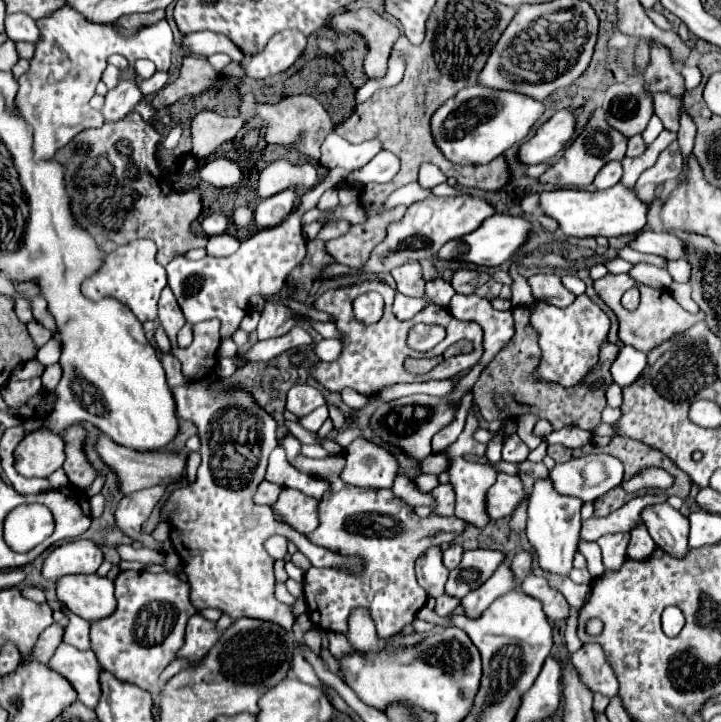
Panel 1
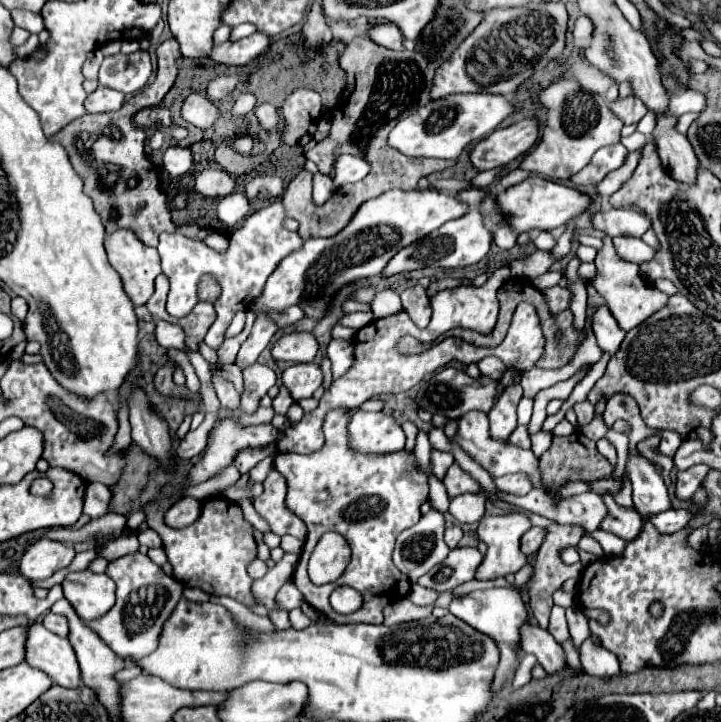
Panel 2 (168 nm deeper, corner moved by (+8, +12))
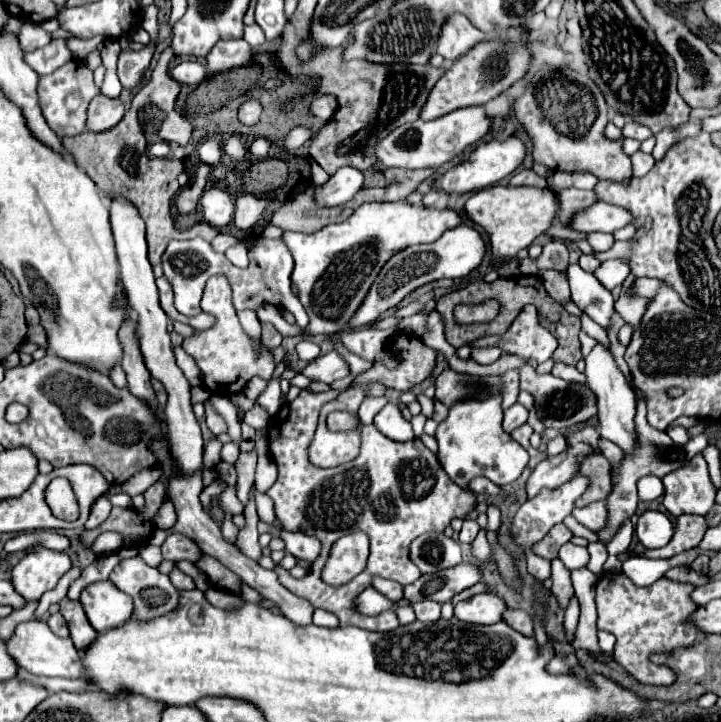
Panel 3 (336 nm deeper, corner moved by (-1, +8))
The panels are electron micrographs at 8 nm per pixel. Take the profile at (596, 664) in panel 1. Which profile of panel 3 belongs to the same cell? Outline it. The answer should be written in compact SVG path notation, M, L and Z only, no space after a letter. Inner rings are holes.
M560 558L550 560L552 564L552 594L556 594L562 608L568 606L570 596L574 594L574 588L570 584L570 570L562 564Z

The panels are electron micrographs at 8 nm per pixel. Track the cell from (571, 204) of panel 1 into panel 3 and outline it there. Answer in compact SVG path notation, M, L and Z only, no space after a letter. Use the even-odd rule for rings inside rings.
M488 186L478 192L474 192L466 206L464 206L468 218L482 226L490 238L490 252L492 252L492 264L500 262L498 274L500 276L514 276L518 270L508 270L504 266L508 256L516 256L522 248L528 248L536 236L544 234L546 228L552 224L556 210L558 210L558 200L556 194L550 188L528 188L528 186Z

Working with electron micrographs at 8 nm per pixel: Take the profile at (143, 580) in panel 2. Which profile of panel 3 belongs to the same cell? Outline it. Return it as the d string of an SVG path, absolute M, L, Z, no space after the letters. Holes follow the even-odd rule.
M140 556L122 560L122 564L112 570L110 582L134 598L138 618L142 620L150 620L178 608L180 592L172 586L170 578L160 574L156 568L150 568Z

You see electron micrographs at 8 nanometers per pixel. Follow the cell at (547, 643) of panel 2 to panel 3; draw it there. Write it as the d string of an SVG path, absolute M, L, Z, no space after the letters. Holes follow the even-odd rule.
M508 608L502 614L504 622L508 626L512 626L514 630L522 632L524 636L534 636L534 628L532 628L532 616L528 616L526 610L516 610L516 608Z

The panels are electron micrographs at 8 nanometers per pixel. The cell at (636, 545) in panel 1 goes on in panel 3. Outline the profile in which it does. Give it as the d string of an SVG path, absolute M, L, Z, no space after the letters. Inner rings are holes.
M594 502L594 504L584 506L584 508L574 508L572 510L572 516L580 524L584 524L586 528L590 528L592 532L600 530L606 524L606 508L604 508L604 502Z

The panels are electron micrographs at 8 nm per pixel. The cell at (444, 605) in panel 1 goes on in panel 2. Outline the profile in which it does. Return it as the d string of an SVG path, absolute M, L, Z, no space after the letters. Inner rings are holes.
M413 584L407 598L409 598L413 604L417 604L417 606L427 606L427 604L433 604L433 602L437 600L437 596L439 596L439 594L437 594L435 590L423 588L423 586L419 586L419 584Z

